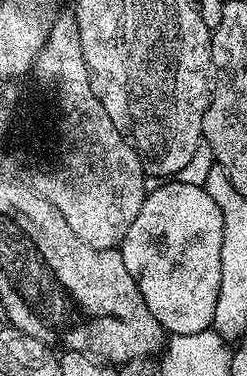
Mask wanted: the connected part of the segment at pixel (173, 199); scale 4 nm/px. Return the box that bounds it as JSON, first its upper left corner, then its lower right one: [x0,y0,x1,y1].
[121,181,223,335]

